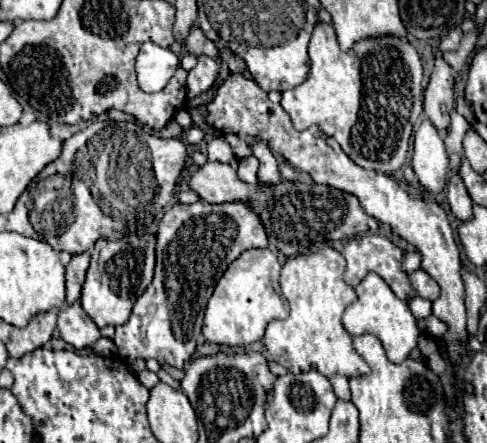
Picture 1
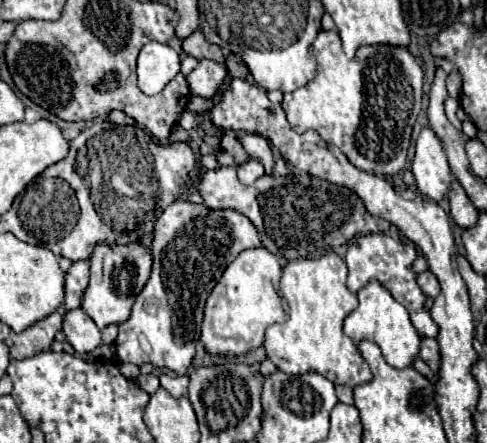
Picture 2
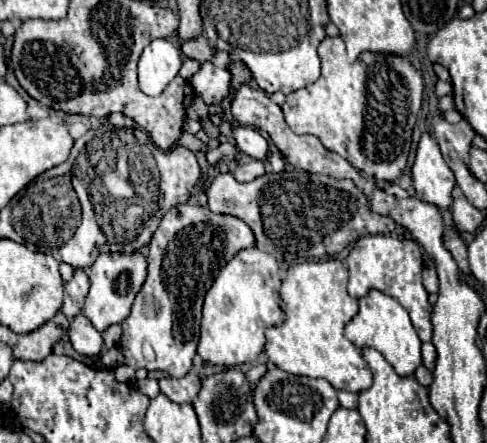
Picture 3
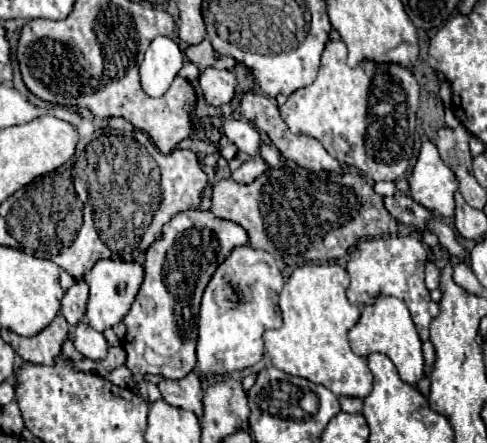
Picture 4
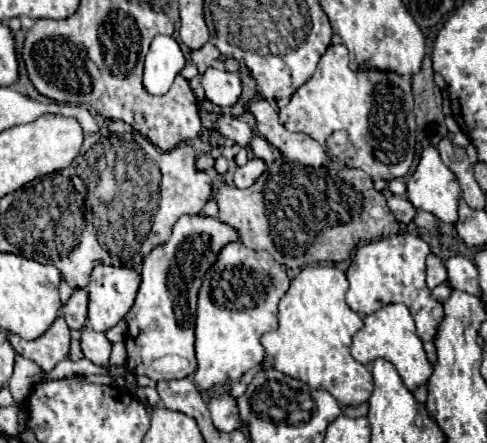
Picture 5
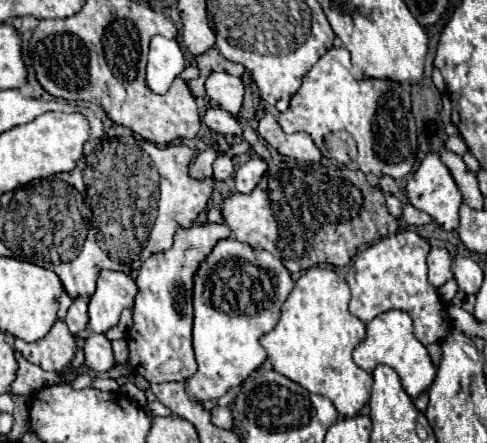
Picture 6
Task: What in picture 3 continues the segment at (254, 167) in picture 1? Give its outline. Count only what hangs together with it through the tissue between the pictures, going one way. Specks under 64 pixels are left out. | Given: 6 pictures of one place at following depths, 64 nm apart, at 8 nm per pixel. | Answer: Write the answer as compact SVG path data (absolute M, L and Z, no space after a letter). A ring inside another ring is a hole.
M248 160L248 162L236 166L236 170L234 170L234 178L236 178L238 182L252 182L254 178L262 176L264 172L266 172L264 162L260 162L260 160Z

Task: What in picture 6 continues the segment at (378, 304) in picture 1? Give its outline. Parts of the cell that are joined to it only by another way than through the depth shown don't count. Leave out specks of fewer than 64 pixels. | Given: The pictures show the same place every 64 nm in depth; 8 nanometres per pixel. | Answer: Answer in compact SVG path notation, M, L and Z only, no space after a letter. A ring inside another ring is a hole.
M400 310L382 312L380 316L376 316L374 320L370 320L366 324L366 336L354 348L354 362L360 368L364 368L366 372L372 372L376 368L376 364L392 366L398 372L404 390L412 398L416 398L420 392L428 390L434 376L436 376L436 368L434 368L434 364L432 364L432 360L428 356L428 350L414 336L412 318L408 316L408 312L400 312Z

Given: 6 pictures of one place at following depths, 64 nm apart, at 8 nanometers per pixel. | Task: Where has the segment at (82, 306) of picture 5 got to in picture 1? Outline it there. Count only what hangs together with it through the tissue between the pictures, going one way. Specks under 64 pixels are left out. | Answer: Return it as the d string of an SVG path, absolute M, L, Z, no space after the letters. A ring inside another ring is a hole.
M82 252L72 256L72 260L66 266L66 302L68 304L80 298L80 290L86 280L88 262L90 262L90 252Z

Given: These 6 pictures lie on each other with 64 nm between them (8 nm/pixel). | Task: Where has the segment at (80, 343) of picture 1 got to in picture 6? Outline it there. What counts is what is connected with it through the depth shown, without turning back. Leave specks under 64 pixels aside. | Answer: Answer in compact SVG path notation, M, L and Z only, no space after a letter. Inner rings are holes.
M90 334L84 342L84 354L86 364L94 372L108 372L116 364L110 340L104 334Z

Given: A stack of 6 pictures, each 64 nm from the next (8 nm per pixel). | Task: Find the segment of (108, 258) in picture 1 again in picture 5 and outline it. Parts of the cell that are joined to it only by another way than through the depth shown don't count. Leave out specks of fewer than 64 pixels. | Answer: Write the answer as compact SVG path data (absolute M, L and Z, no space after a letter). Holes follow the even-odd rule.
M98 264L92 270L92 280L88 284L90 302L88 302L88 320L86 326L96 332L106 332L108 328L116 326L132 308L136 292L140 286L140 274L134 268L120 268L120 266L108 266Z

